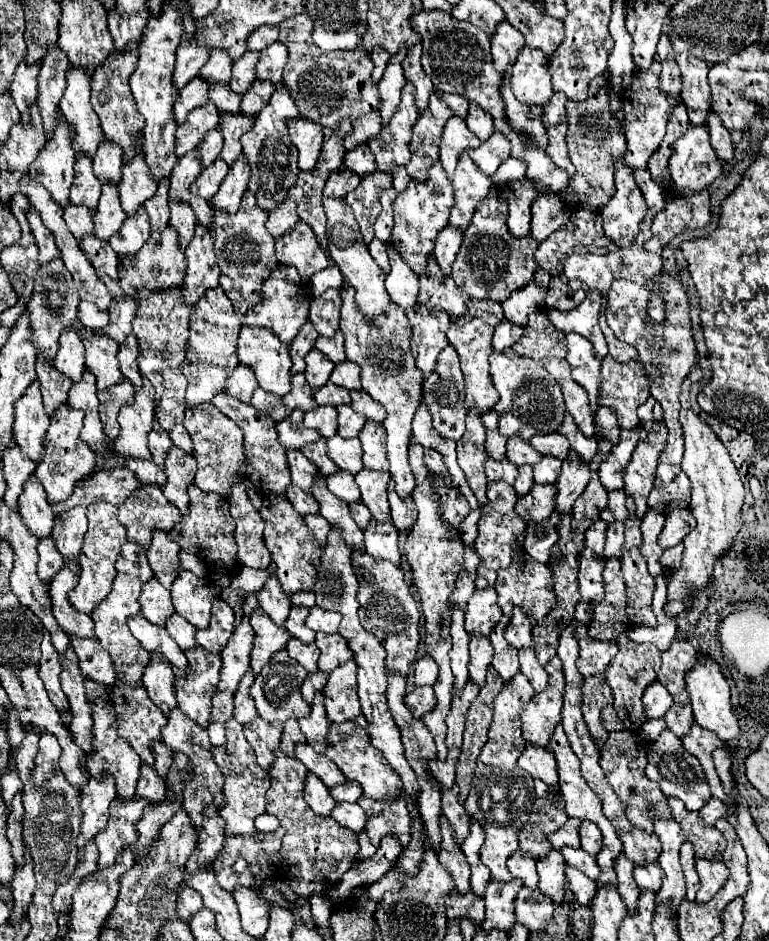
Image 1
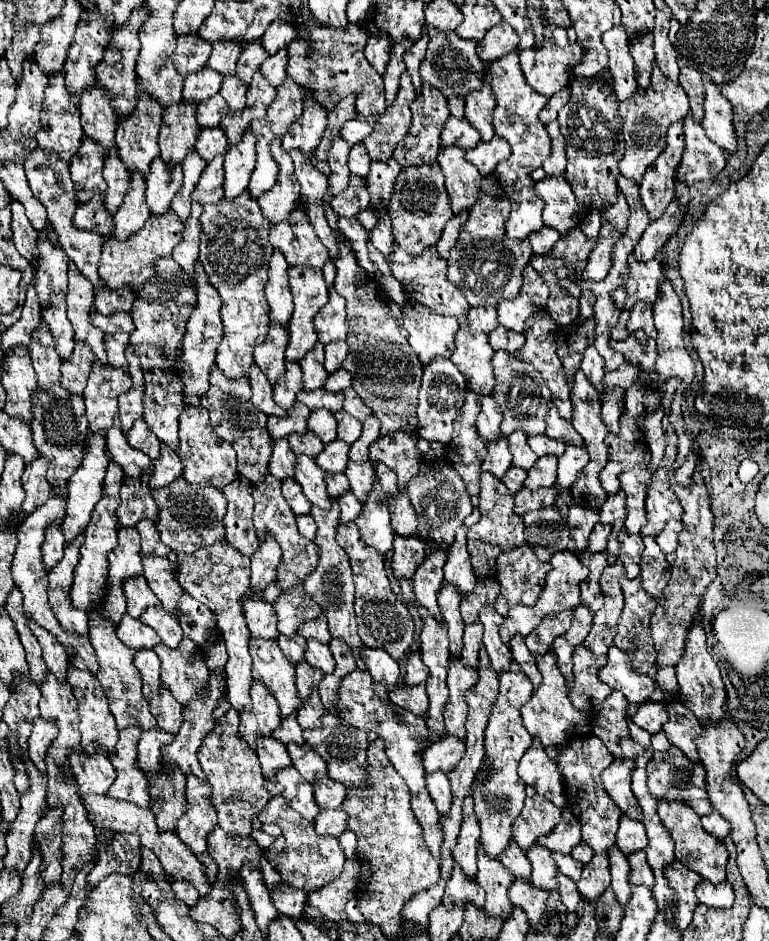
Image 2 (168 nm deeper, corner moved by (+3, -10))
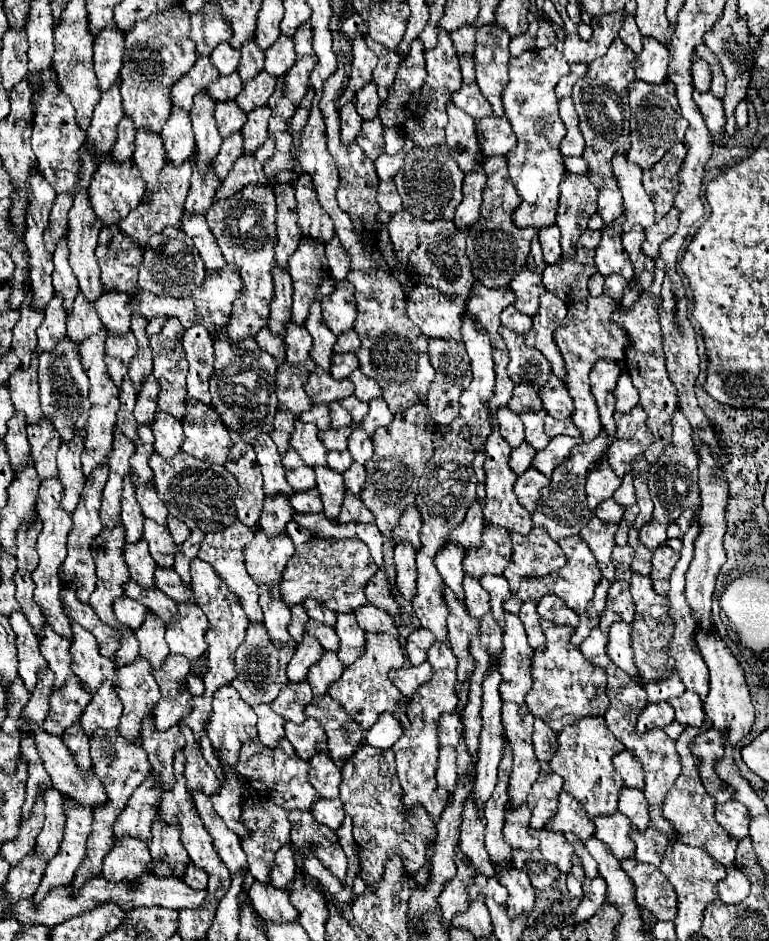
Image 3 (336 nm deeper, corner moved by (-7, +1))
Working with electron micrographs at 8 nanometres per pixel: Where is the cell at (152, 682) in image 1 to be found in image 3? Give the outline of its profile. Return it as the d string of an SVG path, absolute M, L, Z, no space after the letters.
M149 615L147 621L135 631L135 637L139 639L139 655L145 657L153 669L159 669L159 665L163 665L169 655L163 633L165 623L159 621L155 615Z

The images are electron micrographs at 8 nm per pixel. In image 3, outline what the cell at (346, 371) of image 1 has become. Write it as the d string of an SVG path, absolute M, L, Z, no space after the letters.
M347 353L347 355L333 355L333 365L331 365L331 375L335 379L345 379L349 377L355 369L359 369L359 361L355 357L355 353Z

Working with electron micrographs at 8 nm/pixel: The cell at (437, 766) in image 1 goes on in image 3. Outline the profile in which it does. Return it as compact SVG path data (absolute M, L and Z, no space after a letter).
M457 713L443 715L439 721L439 743L457 747L459 739L463 737L463 723Z

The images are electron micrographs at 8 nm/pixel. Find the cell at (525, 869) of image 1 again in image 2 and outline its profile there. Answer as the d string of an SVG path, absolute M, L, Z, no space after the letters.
M515 840L509 842L509 848L499 856L499 862L507 866L511 872L515 872L515 876L531 878L531 864Z

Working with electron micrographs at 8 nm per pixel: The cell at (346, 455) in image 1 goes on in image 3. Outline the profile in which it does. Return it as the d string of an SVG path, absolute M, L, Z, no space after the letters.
M347 427L347 429L327 429L327 431L319 433L319 439L329 451L345 451L349 435L351 435L351 427Z

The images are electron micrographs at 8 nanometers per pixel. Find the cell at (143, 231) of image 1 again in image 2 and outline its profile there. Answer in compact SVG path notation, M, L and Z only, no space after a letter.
M141 172L131 174L131 186L125 194L125 200L121 202L121 208L113 216L115 230L111 236L117 236L117 240L129 238L133 232L143 228L145 220L149 218L151 210L145 202L145 178Z

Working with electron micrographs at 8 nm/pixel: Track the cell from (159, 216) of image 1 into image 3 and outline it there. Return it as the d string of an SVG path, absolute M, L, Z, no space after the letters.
M173 107L169 121L161 129L161 139L165 145L167 161L171 165L185 163L193 155L193 149L195 149L189 115L185 111Z

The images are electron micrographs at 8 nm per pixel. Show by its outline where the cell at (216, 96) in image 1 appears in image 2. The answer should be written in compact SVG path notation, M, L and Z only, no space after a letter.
M229 74L223 78L221 96L227 100L231 110L241 110L247 106L245 104L245 92L247 92L247 84L241 78L237 78L235 74Z

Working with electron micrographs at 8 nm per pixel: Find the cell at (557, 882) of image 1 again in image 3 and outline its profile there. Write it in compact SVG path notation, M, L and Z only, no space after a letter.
M541 829L535 833L535 837L541 841L539 851L547 861L551 861L561 873L567 873L571 869L571 855L573 845L569 845L563 837L563 833L553 833L547 829Z

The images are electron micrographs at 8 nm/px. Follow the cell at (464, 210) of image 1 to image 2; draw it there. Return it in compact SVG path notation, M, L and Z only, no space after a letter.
M445 146L439 150L437 156L455 214L475 204L479 196L479 184L481 184L481 174L477 172L477 168L473 168L473 164L465 162L463 156L465 150L459 146Z

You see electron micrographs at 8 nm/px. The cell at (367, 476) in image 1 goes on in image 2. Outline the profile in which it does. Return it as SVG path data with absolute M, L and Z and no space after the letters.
M347 462L347 468L345 468L345 476L349 478L349 482L351 482L351 490L353 490L353 494L361 500L361 502L365 502L365 496L369 494L369 488L371 488L371 484L373 484L373 466L369 464L369 462L361 462L361 464L357 464L357 462Z

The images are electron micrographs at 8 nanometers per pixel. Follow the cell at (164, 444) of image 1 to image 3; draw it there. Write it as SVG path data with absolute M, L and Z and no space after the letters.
M147 377L141 393L137 395L137 405L135 405L135 421L139 425L151 427L151 421L157 411L157 393L159 393L159 385L155 383L153 377Z

